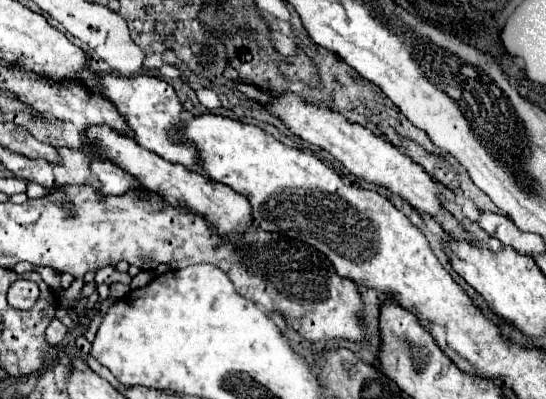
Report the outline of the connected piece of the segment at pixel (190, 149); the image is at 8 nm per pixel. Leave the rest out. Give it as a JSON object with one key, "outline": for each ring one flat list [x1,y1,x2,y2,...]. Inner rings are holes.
{"outline":[[98,74,96,76,98,82,96,86,100,88,100,92,104,96,108,96,108,100,116,106,116,110,120,112,120,116,128,122,128,126,134,132,134,140,144,146,146,150,152,150,156,154,160,154,162,158,170,160,170,162,178,162,182,166,186,166,188,170,200,170,198,168,198,152,192,144,174,144,170,142,170,128,176,128,182,120,182,104,174,92,174,88,156,78,156,76,148,76,148,74,138,74,132,78,124,78,124,76,116,76,116,74]]}

